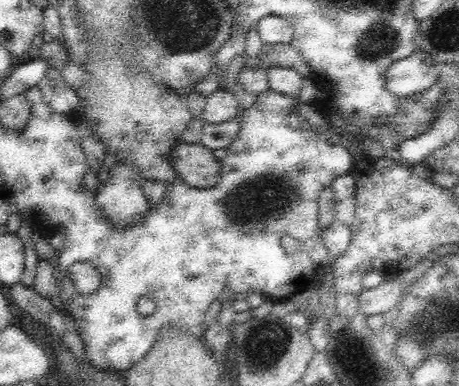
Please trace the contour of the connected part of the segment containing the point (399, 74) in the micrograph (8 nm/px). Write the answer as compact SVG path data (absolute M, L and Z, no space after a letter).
M417 49L408 58L389 66L385 74L385 88L399 97L429 91L437 83L437 66L426 52Z

